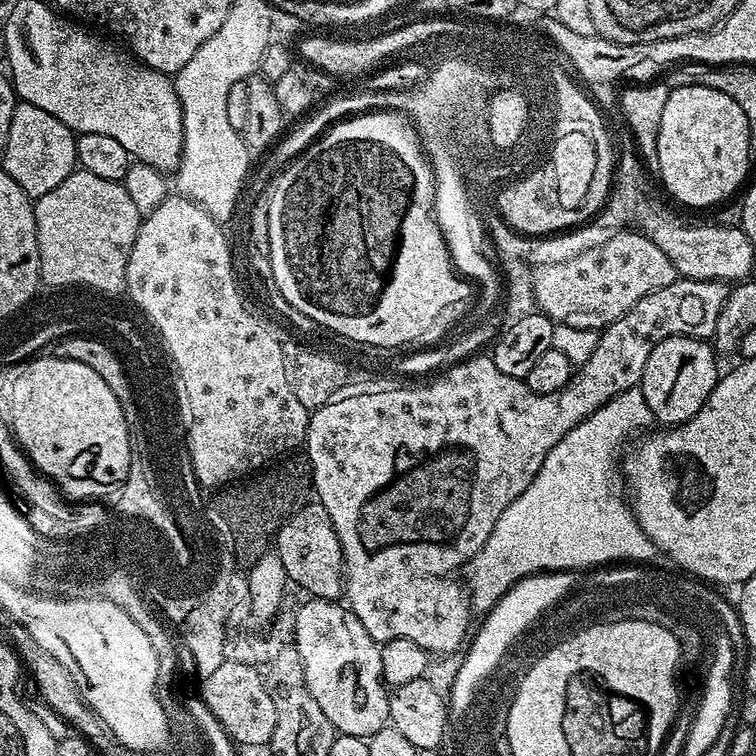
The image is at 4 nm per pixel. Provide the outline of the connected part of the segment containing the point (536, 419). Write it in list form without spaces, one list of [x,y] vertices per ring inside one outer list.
[[[678,278],[674,282],[670,282],[670,286],[662,286],[662,290],[654,290],[654,294],[646,294],[646,298],[642,298],[638,302],[634,302],[634,306],[626,314],[622,314],[622,318],[618,318],[618,322],[609,324],[607,328],[600,332],[598,338],[598,346],[594,348],[594,354],[590,354],[590,358],[582,365],[579,365],[578,370],[573,371],[572,380],[563,388],[561,392],[554,394],[534,394],[528,389],[523,379],[519,376],[511,376],[510,374],[502,374],[498,370],[495,359],[491,355],[476,354],[471,359],[461,361],[459,364],[454,364],[452,367],[446,367],[435,378],[429,379],[429,384],[420,384],[417,388],[406,388],[407,386],[399,386],[396,389],[388,390],[386,393],[380,394],[345,394],[337,399],[330,401],[328,404],[317,408],[308,418],[308,462],[312,470],[312,486],[314,496],[318,503],[326,510],[326,514],[330,514],[330,522],[334,526],[334,530],[338,534],[338,542],[342,546],[342,554],[344,555],[344,591],[347,607],[351,608],[353,614],[358,618],[358,622],[362,622],[362,626],[366,626],[366,634],[370,634],[370,638],[374,638],[377,644],[385,644],[388,640],[394,638],[410,638],[410,642],[418,642],[418,646],[422,646],[429,654],[436,652],[456,652],[465,647],[466,641],[469,639],[470,630],[468,627],[472,624],[474,613],[470,603],[470,597],[466,591],[465,585],[459,579],[451,580],[452,572],[459,573],[461,569],[471,562],[474,554],[478,554],[478,550],[482,550],[482,546],[486,542],[486,538],[490,538],[490,534],[494,530],[494,522],[498,522],[498,518],[502,518],[502,510],[506,510],[506,506],[510,506],[510,502],[514,502],[514,498],[518,498],[518,494],[522,494],[522,490],[526,490],[526,486],[530,486],[530,482],[534,482],[534,478],[538,474],[538,470],[542,470],[542,462],[546,462],[546,454],[550,454],[550,450],[554,450],[554,446],[558,446],[558,442],[562,442],[562,438],[566,438],[566,434],[570,434],[570,430],[574,430],[574,426],[578,426],[578,422],[585,420],[590,414],[594,414],[594,410],[598,410],[608,400],[613,400],[618,394],[623,392],[633,391],[639,385],[642,378],[642,370],[646,370],[646,358],[650,358],[650,350],[654,350],[654,346],[658,342],[662,342],[671,336],[693,336],[699,340],[711,341],[716,335],[716,327],[718,326],[718,314],[722,314],[722,306],[726,306],[726,298],[730,291],[729,285],[723,280],[685,280]]]

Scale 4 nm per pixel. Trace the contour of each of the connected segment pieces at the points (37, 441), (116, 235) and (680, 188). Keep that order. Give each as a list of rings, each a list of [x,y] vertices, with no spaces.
[[[44,354],[39,358],[29,359],[26,367],[28,369],[13,382],[12,397],[8,400],[8,412],[12,415],[10,431],[16,443],[24,449],[28,459],[36,465],[37,472],[42,476],[47,476],[65,497],[76,502],[88,502],[93,498],[104,498],[100,496],[108,496],[112,491],[115,493],[121,485],[127,482],[131,462],[131,442],[128,441],[127,420],[124,417],[122,406],[118,404],[118,399],[114,396],[114,390],[110,390],[110,386],[106,386],[106,382],[102,382],[102,378],[98,374],[94,374],[94,370],[90,370],[90,366],[82,366],[82,362],[63,360],[62,358],[54,358],[50,354]]]
[[[74,170],[50,194],[35,197],[32,205],[36,237],[43,253],[43,270],[47,280],[61,284],[65,281],[88,281],[100,288],[115,289],[121,286],[121,276],[126,276],[130,250],[138,238],[142,214],[134,206],[130,194],[126,194],[123,183],[110,178],[97,178],[95,174]]]
[[[698,82],[692,88],[684,88],[684,92],[676,92],[669,100],[667,119],[660,131],[658,180],[678,203],[688,208],[723,205],[727,201],[724,199],[739,193],[749,179],[750,173],[744,169],[747,148],[748,132],[744,132],[740,108],[728,96],[720,96],[720,92]]]

